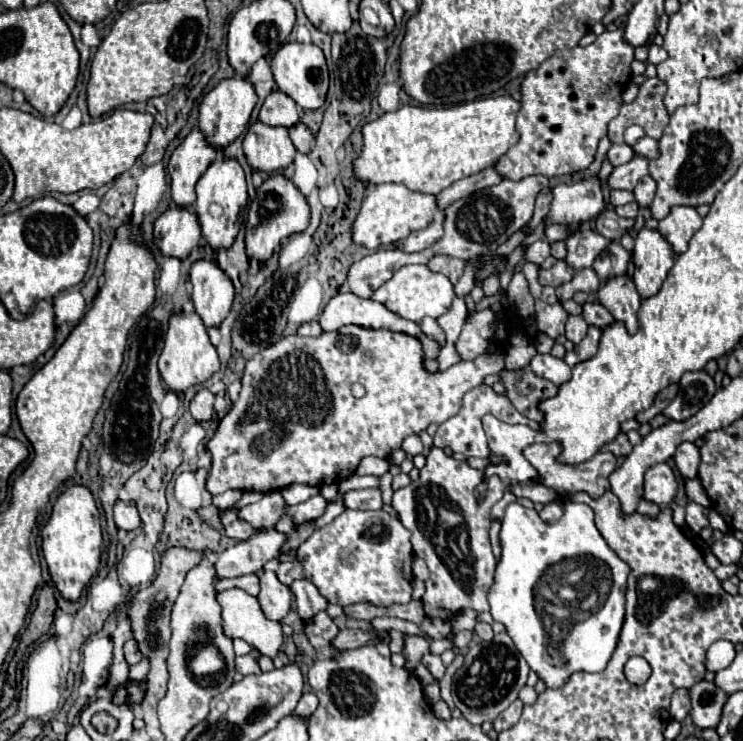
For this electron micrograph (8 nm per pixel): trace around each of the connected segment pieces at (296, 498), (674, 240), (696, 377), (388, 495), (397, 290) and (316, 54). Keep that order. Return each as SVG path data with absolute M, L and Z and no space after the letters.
M293 484L293 486L283 488L283 490L281 490L281 494L283 494L283 498L285 498L285 502L287 502L289 506L295 506L295 504L301 504L301 502L305 502L307 498L311 498L311 496L319 494L319 488Z
M677 206L669 212L667 218L663 218L659 222L659 232L671 244L673 254L679 256L687 250L689 238L701 228L701 222L703 220L695 208Z
M705 370L687 372L679 380L679 392L671 400L671 404L663 410L663 414L671 420L685 420L691 418L713 394L717 392L713 376L709 376Z
M389 472L381 477L379 489L381 490L382 493L383 503L386 505L390 505L392 501L393 496L393 489L391 487L392 480L393 476Z
M409 264L409 266L399 268L389 282L385 282L379 290L373 292L371 298L385 304L389 310L401 314L403 318L421 322L421 318L425 318L425 316L439 318L441 314L445 314L451 308L455 290L447 276L431 272L427 266L421 266L421 264Z
M295 42L283 44L271 60L271 70L277 88L289 98L293 98L295 104L301 106L303 110L317 110L325 104L329 90L329 70L321 48L317 48L315 44L295 44Z

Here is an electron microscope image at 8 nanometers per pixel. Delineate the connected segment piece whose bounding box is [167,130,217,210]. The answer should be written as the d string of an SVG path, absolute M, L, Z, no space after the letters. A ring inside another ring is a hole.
M193 130L171 154L167 172L171 176L171 196L175 206L193 208L195 204L195 184L201 174L215 160L217 150L213 150L199 130Z

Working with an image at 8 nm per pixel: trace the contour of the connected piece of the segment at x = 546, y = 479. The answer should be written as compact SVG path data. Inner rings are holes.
M541 442L531 444L523 450L523 456L531 462L531 466L539 474L539 482L547 488L553 488L559 496L569 496L575 492L589 492L589 496L599 498L605 490L609 490L609 474L617 468L617 458L611 452L597 452L591 460L581 464L563 464L557 460L561 454L561 448L557 442Z

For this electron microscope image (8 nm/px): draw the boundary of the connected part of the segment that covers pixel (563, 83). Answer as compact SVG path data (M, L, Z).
M605 30L597 40L583 48L575 46L569 50L557 50L551 58L547 58L537 70L531 70L521 86L521 110L517 114L517 132L521 134L519 142L499 158L497 170L503 178L517 180L529 174L545 174L547 178L573 174L585 170L597 152L597 144L603 136L607 136L607 124L619 114L621 108L621 94L623 88L631 80L631 62L635 48L623 42L623 30Z

